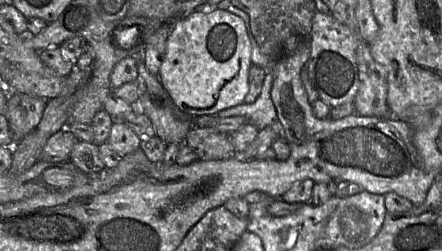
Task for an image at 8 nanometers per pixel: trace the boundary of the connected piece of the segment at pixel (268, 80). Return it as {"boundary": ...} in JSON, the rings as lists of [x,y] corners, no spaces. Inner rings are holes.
{"boundary":[[[267,72],[264,78],[261,93],[253,103],[249,104],[244,102],[240,105],[222,110],[216,115],[220,118],[243,116],[259,131],[270,126],[274,130],[278,130],[279,137],[281,137],[279,133],[277,112],[271,99],[272,84],[272,73]]]}

